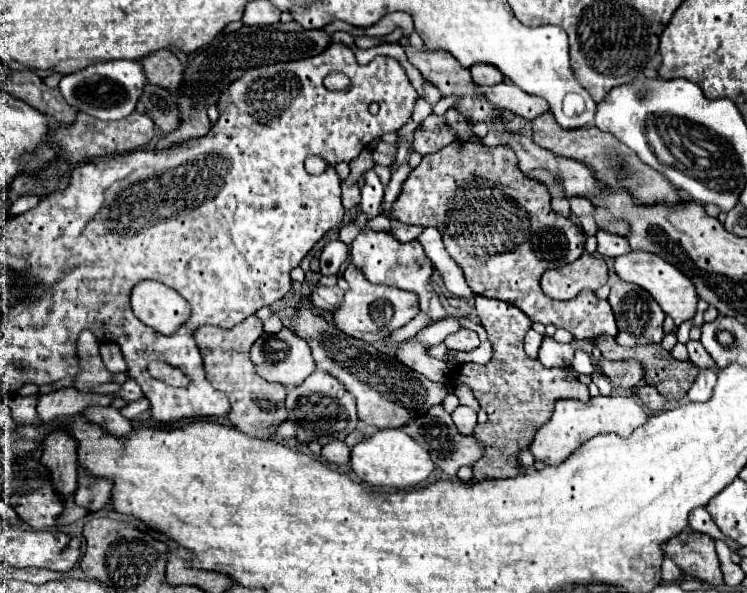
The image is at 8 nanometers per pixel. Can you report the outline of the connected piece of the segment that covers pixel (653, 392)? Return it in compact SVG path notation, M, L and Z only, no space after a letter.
M632 388L632 392L644 402L650 412L662 412L666 406L666 398L656 388Z

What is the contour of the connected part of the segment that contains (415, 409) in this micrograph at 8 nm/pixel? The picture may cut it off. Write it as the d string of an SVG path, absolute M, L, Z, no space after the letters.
M314 308L298 310L292 330L310 344L316 366L324 372L330 372L346 386L348 392L356 396L358 418L368 428L376 428L376 430L402 428L408 420L420 416L420 412L426 412L428 408L442 404L444 396L448 394L444 384L430 382L422 374L398 362L386 350L380 350L368 342L356 340L340 332L338 328L328 324L320 314L316 314Z

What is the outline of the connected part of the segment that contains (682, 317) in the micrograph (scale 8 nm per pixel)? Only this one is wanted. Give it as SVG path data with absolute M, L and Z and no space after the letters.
M632 250L630 254L618 256L614 260L614 268L616 274L626 280L626 282L634 282L638 286L642 286L660 306L662 310L672 316L674 324L680 326L682 322L694 318L696 314L696 306L698 306L698 296L696 296L696 288L692 284L692 280L688 280L688 276L684 276L676 266L668 264L666 260L662 260L656 254L648 254L648 252L640 252L640 250Z

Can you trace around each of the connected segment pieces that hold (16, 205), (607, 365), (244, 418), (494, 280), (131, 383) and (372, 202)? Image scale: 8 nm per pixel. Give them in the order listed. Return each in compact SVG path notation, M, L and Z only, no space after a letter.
M20 196L20 198L16 198L16 200L10 204L12 216L18 216L18 214L24 214L24 212L32 210L34 204L38 204L38 200L40 200L40 198L36 198L36 196Z
M628 360L628 362L604 362L604 374L614 380L618 386L628 388L628 382L636 386L644 378L644 368L640 366L638 360Z
M250 316L248 320L234 326L232 330L222 330L216 326L198 328L194 338L204 360L204 372L208 382L212 382L212 386L224 392L230 400L230 414L228 414L230 424L248 436L272 438L276 434L278 424L288 420L288 412L284 408L288 390L278 382L268 382L260 378L256 374L254 364L250 362L250 348L262 332L264 332L262 320Z
M452 142L450 146L442 148L440 152L436 154L428 154L422 158L420 166L412 170L410 178L404 182L404 190L402 194L398 196L398 200L392 204L390 208L390 218L398 220L398 222L404 222L404 224L420 224L420 226L434 226L436 230L440 230L442 238L444 238L444 246L448 250L448 254L462 266L464 270L464 276L466 276L466 282L470 286L470 290L478 296L486 296L486 298L496 298L496 300L504 300L508 304L514 304L516 308L520 308L532 322L542 322L542 324L556 324L558 328L566 328L574 334L574 338L590 338L594 340L596 336L600 334L608 334L608 336L616 336L618 328L616 328L616 320L614 320L614 314L612 314L612 308L608 304L608 300L602 300L598 298L592 290L588 292L580 292L576 298L572 300L552 300L552 298L546 298L546 294L542 292L540 288L540 276L544 270L548 268L560 268L562 264L568 264L576 258L580 258L582 250L584 250L584 244L586 244L586 234L582 232L582 228L570 220L570 218L564 218L560 214L556 214L550 206L550 192L544 184L540 182L534 182L534 180L528 180L526 176L522 176L522 172L516 168L516 154L508 148L508 146L496 146L496 148L490 148L490 146L482 146L482 144L474 144L474 142Z
M126 380L124 384L122 384L122 388L118 390L118 396L122 398L122 400L126 400L126 402L136 402L136 400L140 400L144 394L142 394L142 390L140 390L140 386L136 384L136 380Z
M368 170L364 174L364 188L362 188L362 202L360 208L368 214L368 218L378 216L378 206L384 198L384 186L374 170Z

